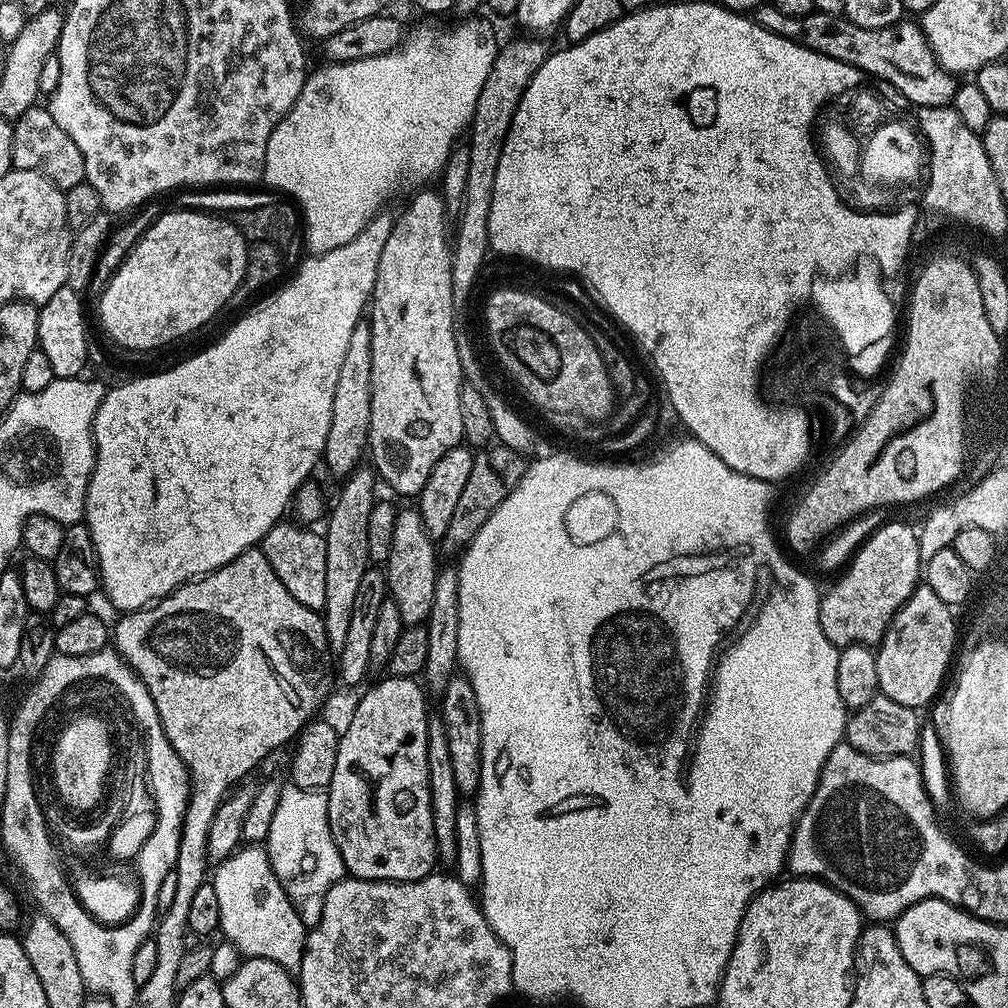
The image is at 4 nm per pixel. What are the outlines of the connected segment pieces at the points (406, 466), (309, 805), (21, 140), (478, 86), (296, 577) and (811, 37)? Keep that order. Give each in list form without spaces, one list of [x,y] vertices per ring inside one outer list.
[[[439,191],[420,192],[404,208],[401,216],[395,217],[390,238],[386,238],[386,246],[382,246],[382,258],[378,262],[378,274],[374,282],[374,290],[370,301],[370,327],[372,329],[372,401],[370,402],[370,434],[368,435],[367,451],[370,462],[377,477],[384,480],[396,492],[404,496],[415,497],[419,494],[435,463],[452,447],[464,440],[462,426],[462,402],[460,401],[460,386],[465,383],[464,368],[460,364],[460,346],[456,336],[456,312],[458,306],[452,301],[452,250],[450,247],[450,224],[444,221],[446,209],[443,195]]]
[[[288,782],[280,789],[278,806],[270,823],[266,849],[274,874],[284,885],[294,910],[302,922],[311,926],[322,914],[324,896],[345,875],[342,854],[334,842],[328,817],[328,798],[323,791],[302,789]]]
[[[33,106],[27,108],[22,115],[16,117],[12,129],[12,166],[22,170],[34,170],[54,181],[59,188],[69,189],[85,183],[84,159],[82,150],[74,143],[74,138],[54,122],[51,111],[47,107]]]
[[[464,18],[457,28],[448,28],[443,32],[440,28],[416,28],[407,33],[406,39],[400,47],[389,52],[378,54],[374,58],[362,58],[351,60],[348,64],[338,64],[329,67],[329,72],[313,71],[302,86],[302,94],[294,102],[291,110],[278,122],[274,134],[270,134],[270,142],[266,142],[266,162],[264,163],[263,183],[269,189],[281,188],[298,205],[302,213],[302,224],[308,227],[308,252],[319,254],[329,252],[354,238],[362,231],[373,216],[385,207],[388,195],[403,182],[407,176],[413,176],[416,180],[428,180],[439,177],[443,173],[448,155],[457,147],[460,135],[469,131],[472,123],[472,115],[476,113],[478,94],[482,94],[482,86],[486,86],[486,78],[490,78],[490,70],[494,66],[494,58],[498,51],[496,44],[496,32],[484,20],[480,18]]]
[[[281,522],[275,524],[264,535],[262,550],[282,586],[302,602],[307,608],[323,609],[326,602],[326,540],[318,531],[311,532],[311,527],[301,526],[299,523]]]
[[[770,2],[755,9],[754,19],[757,24],[782,38],[799,40],[810,50],[826,54],[826,58],[846,62],[868,73],[877,81],[887,84],[899,95],[901,92],[910,103],[916,104],[917,109],[951,105],[956,93],[957,77],[938,63],[919,23],[901,22],[888,28],[866,30],[862,26],[854,26],[854,22],[845,20],[843,15],[830,12],[813,10],[809,16],[782,14],[782,10],[778,10]]]

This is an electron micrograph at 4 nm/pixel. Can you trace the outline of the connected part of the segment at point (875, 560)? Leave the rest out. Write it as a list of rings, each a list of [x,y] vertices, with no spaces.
[[[889,519],[861,544],[836,578],[832,589],[820,598],[820,621],[826,638],[837,649],[847,644],[878,645],[892,617],[921,583],[919,531],[900,520]]]

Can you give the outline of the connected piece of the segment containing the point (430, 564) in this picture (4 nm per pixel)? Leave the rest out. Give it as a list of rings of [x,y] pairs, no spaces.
[[[416,506],[401,507],[394,522],[394,542],[386,561],[387,595],[398,602],[405,625],[423,624],[434,603],[434,582],[438,571],[434,539],[423,524],[422,514]]]

